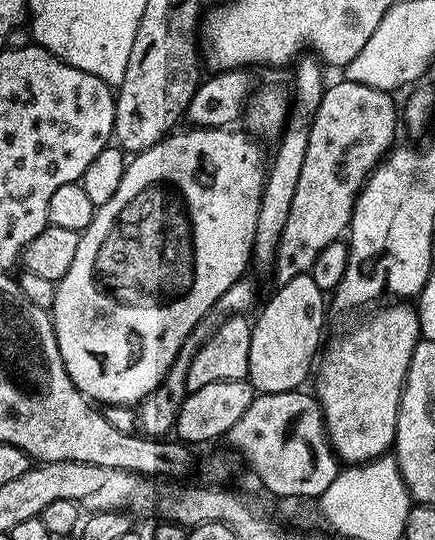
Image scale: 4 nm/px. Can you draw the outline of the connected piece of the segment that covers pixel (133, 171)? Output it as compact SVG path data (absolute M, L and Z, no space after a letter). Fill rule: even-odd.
M185 127L174 131L159 143L136 154L126 164L123 180L115 190L115 195L107 199L107 203L96 206L91 223L82 229L79 248L75 251L75 260L71 262L71 271L56 282L55 303L51 310L53 329L57 332L57 342L63 363L67 367L67 375L71 375L73 386L84 393L94 403L108 405L136 406L151 391L155 391L163 383L171 363L179 355L183 343L193 334L193 329L209 313L209 309L239 278L246 276L253 256L255 243L255 223L259 223L259 203L265 187L267 174L267 153L261 150L262 142L254 139L248 132L236 133L236 128L202 129Z

